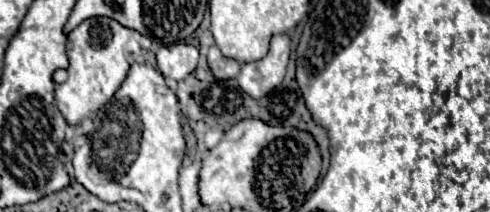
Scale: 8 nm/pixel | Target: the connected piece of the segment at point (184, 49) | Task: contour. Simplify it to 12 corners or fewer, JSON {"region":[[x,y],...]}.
{"region":[[190,44],[158,48],[164,78],[184,80],[198,64]]}

